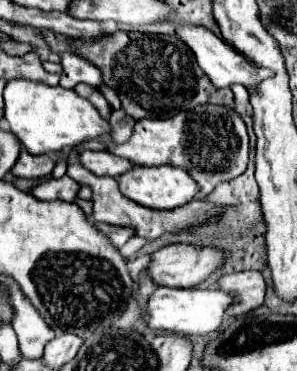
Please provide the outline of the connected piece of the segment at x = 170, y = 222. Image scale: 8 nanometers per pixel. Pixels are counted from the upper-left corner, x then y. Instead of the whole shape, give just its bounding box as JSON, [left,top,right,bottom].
[68,152,224,240]

